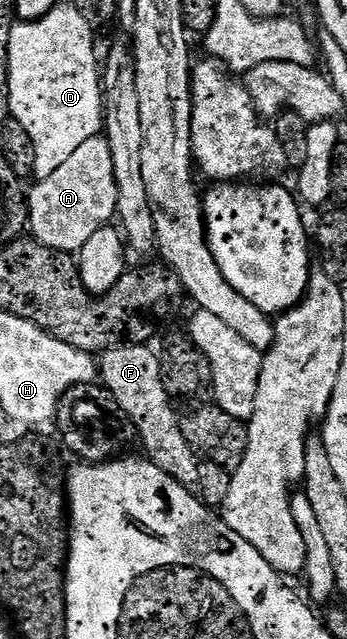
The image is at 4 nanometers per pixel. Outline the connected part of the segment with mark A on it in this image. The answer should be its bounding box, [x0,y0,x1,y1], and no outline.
[27,135,117,253]

